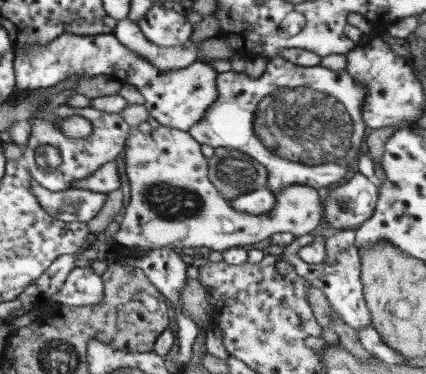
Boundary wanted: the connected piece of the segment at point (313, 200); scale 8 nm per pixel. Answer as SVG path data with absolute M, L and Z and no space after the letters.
M130 126L124 146L122 146L122 164L124 174L128 178L130 186L130 202L124 208L124 214L120 218L118 230L114 234L114 240L128 250L132 248L188 248L188 246L200 246L208 250L226 250L226 248L244 248L254 242L266 240L266 238L278 238L280 232L290 232L294 236L306 236L310 230L322 222L322 192L308 188L308 186L290 186L282 188L274 194L276 204L274 210L264 214L246 214L232 210L226 200L218 194L218 190L208 182L208 160L202 158L198 142L194 142L188 132L174 130L172 126L158 126L150 134L138 132L138 128Z

